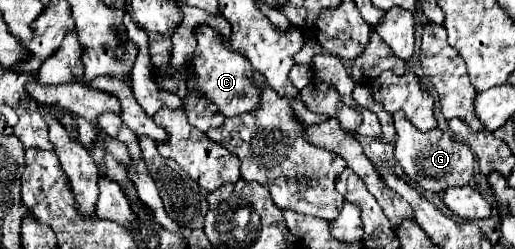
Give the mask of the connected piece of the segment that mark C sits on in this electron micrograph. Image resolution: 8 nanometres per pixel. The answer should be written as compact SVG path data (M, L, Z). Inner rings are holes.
M201 25L195 29L195 37L197 37L197 49L193 53L193 71L197 75L199 89L219 107L219 111L225 117L253 111L259 101L259 89L253 85L253 79L263 81L261 75L253 71L251 63L243 55L227 49L223 35L217 33L215 29Z

